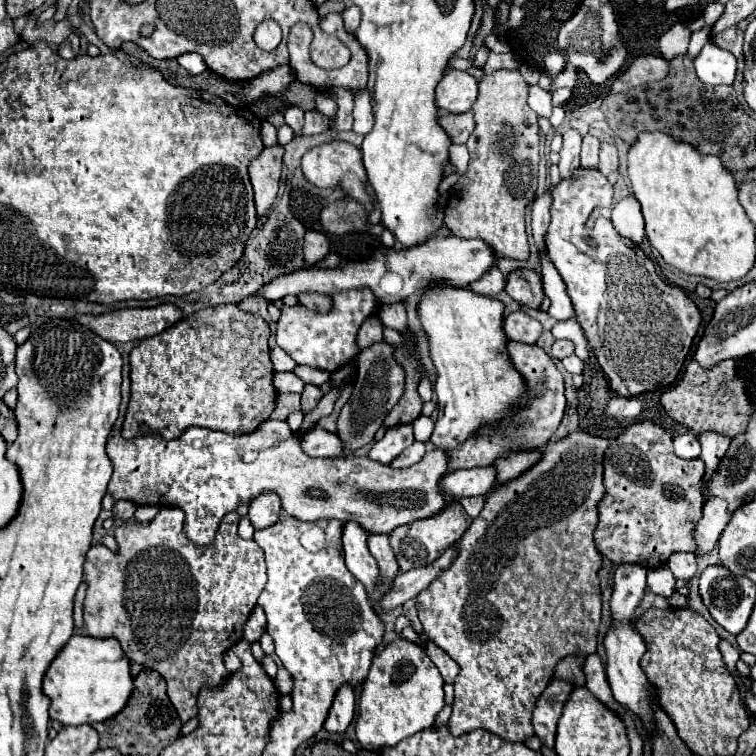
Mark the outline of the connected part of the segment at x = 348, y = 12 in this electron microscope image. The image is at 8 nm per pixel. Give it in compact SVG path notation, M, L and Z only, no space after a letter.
M355 5L349 7L349 9L345 9L345 11L343 11L343 21L345 21L345 25L347 25L347 31L353 33L353 31L359 27L361 11L359 11Z

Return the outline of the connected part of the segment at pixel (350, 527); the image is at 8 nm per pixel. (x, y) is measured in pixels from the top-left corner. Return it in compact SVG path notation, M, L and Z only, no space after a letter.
M345 523L343 525L345 565L365 585L367 593L377 603L377 599L383 595L383 591L389 589L391 583L385 583L381 587L375 583L375 579L379 577L379 567L377 567L377 561L373 559L373 555L369 553L367 539L369 539L369 533L363 531L357 523Z

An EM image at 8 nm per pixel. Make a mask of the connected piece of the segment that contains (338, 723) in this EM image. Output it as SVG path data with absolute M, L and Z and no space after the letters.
M343 685L339 687L339 693L333 699L333 705L329 709L329 717L325 721L325 729L331 733L343 733L355 713L355 687L351 685Z

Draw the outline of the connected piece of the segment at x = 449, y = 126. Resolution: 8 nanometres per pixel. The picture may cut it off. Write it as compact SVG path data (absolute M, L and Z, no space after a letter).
M441 109L439 111L439 123L451 135L453 143L467 143L469 135L471 135L471 131L475 127L471 111L463 113L463 115L451 115L449 111Z

